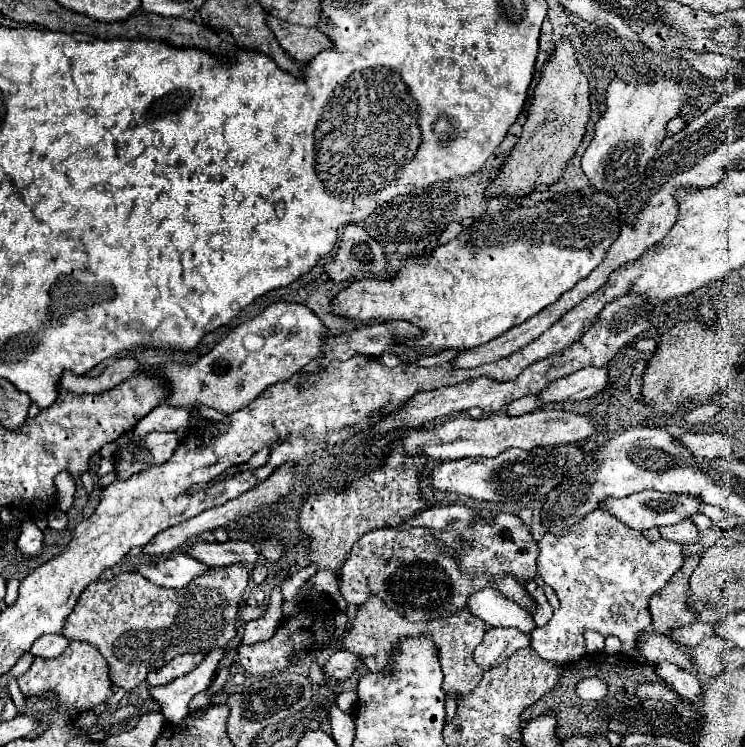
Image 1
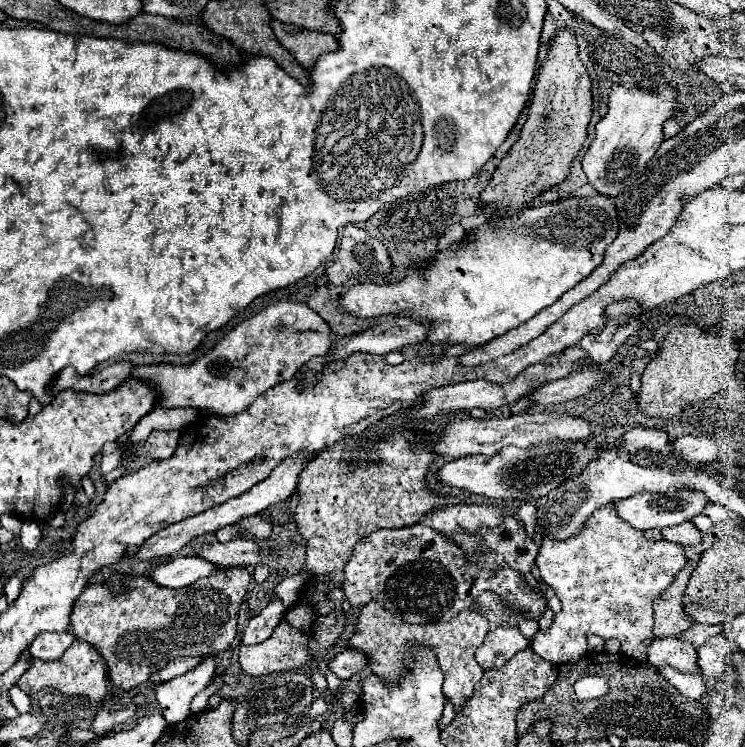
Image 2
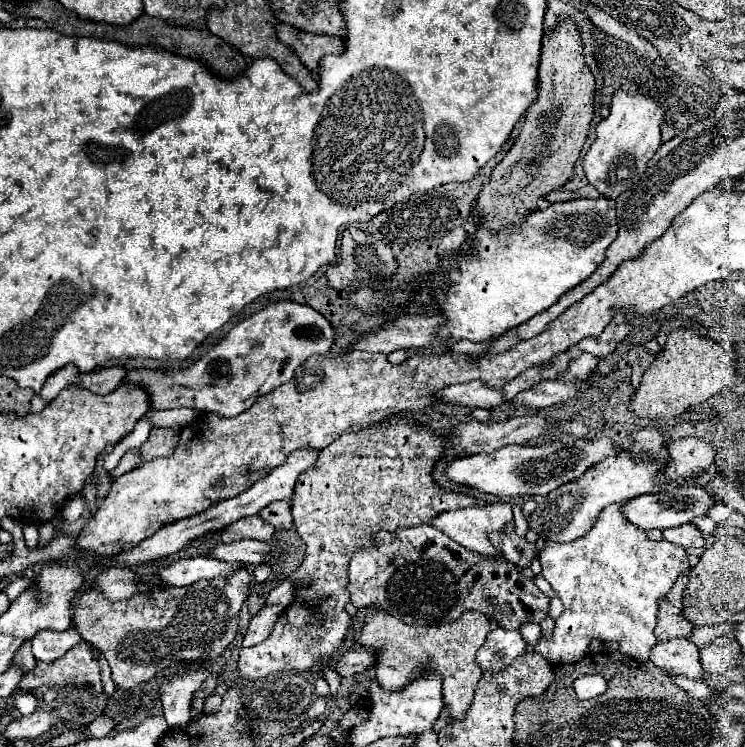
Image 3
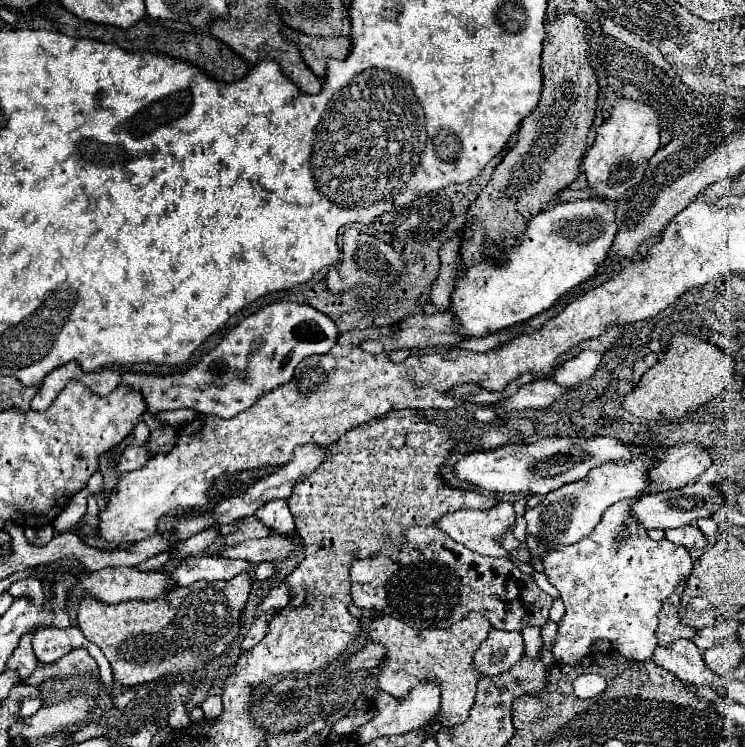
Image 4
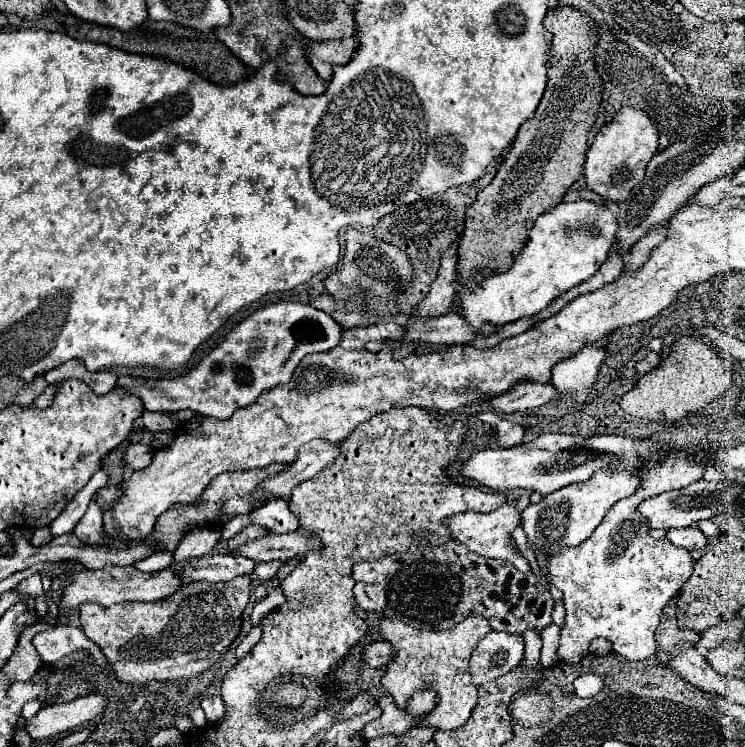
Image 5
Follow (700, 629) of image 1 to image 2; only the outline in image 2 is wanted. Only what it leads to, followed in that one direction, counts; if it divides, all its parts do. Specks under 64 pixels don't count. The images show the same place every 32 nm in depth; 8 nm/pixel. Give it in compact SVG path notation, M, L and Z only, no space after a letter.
M692 624L688 630L682 632L682 640L694 644L694 646L700 646L700 642L704 642L708 636L714 636L714 634L720 634L722 626L708 626L708 624Z

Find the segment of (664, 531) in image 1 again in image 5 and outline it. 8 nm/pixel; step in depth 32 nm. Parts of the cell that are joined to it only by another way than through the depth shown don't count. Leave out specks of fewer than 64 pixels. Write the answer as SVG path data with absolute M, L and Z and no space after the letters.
M688 526L688 528L680 528L680 530L668 530L666 538L674 546L682 546L686 550L700 550L708 544L708 538L696 526Z

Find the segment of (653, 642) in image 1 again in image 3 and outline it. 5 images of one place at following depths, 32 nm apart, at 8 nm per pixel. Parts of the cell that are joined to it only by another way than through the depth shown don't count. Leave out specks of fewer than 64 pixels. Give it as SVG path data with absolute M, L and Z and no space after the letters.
M686 638L656 642L650 652L650 662L662 670L672 670L688 678L706 678L698 648Z

